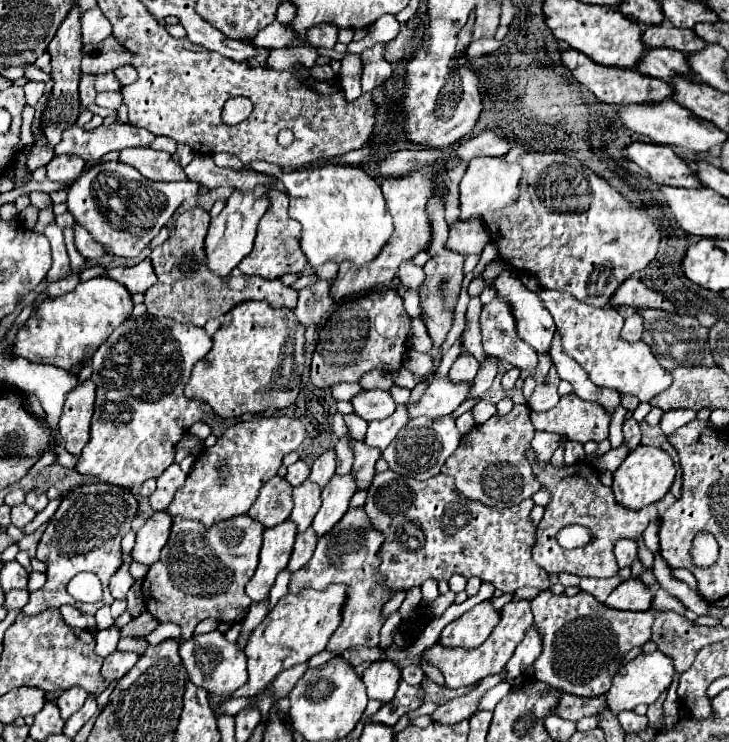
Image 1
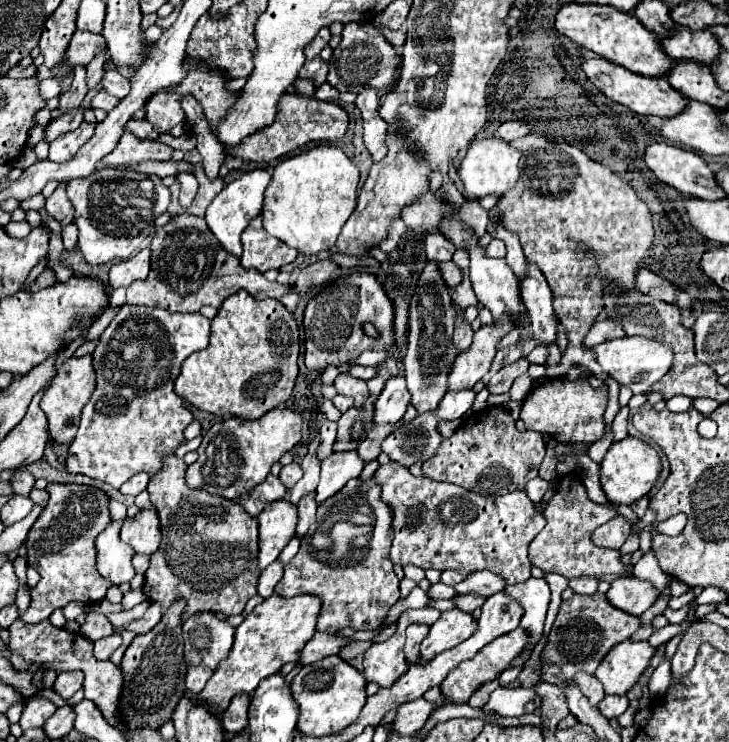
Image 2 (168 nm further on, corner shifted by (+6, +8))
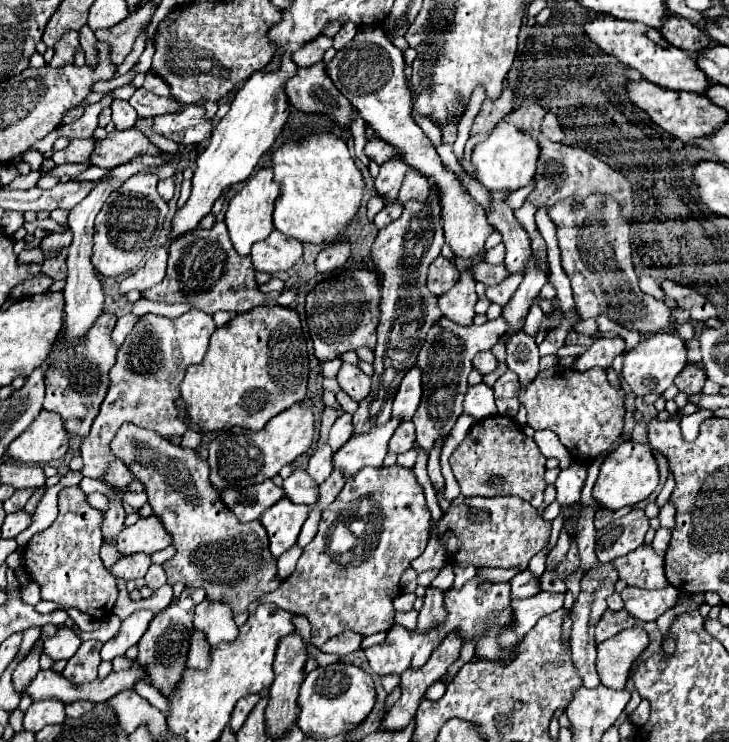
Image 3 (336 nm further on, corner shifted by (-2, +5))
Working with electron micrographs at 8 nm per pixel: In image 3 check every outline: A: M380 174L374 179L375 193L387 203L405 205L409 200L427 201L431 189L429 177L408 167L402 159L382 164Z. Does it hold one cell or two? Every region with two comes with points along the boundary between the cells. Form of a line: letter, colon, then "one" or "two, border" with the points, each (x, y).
A: two, border (408, 167), (398, 191), (397, 199), (399, 202)

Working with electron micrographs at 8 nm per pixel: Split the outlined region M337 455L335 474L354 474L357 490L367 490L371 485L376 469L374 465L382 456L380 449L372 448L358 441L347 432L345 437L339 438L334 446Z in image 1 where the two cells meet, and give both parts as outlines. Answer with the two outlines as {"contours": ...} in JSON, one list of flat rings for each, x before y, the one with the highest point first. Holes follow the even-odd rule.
{"contours":[[[347,432,345,437,339,438,336,442,335,453,337,455,337,467,335,474,337,475,347,475,351,473,353,468,353,444,357,442,358,439]],[[357,441,353,444,353,468,351,473,354,474,357,482,357,490,367,490,371,485,376,469,374,465,382,456,380,449,372,448]]]}

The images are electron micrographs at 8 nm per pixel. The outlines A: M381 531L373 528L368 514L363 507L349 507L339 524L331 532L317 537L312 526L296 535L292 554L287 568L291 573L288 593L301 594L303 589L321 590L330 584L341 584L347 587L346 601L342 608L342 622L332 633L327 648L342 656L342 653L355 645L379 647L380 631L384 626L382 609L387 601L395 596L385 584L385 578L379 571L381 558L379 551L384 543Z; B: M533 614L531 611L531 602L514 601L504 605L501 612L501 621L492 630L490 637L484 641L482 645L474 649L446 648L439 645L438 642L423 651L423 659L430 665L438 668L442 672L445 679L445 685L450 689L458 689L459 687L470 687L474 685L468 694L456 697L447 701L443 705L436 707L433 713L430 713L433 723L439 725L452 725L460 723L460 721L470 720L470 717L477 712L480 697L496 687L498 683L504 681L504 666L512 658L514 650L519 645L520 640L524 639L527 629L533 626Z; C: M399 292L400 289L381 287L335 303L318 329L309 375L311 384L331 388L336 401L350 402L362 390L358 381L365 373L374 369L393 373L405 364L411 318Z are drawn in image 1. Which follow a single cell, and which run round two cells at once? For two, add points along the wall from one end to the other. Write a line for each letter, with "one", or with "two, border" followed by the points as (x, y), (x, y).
A: two, border (318, 538), (310, 558), (301, 568), (291, 574)
B: two, border (503, 670), (486, 676), (474, 686)
C: two, border (357, 382), (340, 381), (330, 387)

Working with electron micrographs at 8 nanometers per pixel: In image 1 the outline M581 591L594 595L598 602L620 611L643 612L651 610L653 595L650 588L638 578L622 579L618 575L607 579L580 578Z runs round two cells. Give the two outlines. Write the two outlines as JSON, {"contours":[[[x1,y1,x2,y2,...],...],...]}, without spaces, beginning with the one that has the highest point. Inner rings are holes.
{"contours":[[[618,575,607,579,582,577,580,578,579,587,581,591,590,593,590,595,594,595,594,598,596,598,598,602,605,602,605,599,608,598,608,594,613,593,614,589,616,589,616,586,620,585,622,581,625,580]],[[629,578,616,586,613,593,608,594,603,605,620,611,643,612,651,610,653,595,650,588,638,578]]]}

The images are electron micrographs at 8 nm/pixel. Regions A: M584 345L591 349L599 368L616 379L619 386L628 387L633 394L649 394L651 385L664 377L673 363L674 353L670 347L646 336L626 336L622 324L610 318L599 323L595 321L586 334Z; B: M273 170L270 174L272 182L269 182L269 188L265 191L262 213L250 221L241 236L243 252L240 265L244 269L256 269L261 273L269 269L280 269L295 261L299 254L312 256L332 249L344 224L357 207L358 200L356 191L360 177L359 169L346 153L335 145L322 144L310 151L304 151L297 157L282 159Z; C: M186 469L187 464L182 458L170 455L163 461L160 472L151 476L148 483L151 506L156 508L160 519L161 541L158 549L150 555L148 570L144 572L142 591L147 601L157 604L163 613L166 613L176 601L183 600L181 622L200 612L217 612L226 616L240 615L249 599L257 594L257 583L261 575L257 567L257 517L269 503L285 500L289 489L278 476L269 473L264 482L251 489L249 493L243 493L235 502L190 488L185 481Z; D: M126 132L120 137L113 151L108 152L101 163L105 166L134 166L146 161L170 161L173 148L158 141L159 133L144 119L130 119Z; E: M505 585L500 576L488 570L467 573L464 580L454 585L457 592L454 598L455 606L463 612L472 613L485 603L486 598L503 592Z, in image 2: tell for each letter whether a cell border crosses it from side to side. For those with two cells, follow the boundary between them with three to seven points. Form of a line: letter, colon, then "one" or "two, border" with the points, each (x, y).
A: two, border (625, 336), (607, 339), (590, 348)
B: two, border (261, 215), (263, 228), (271, 235), (283, 240), (299, 253)
C: two, border (237, 501), (250, 515), (256, 518)
D: two, border (126, 132), (128, 131), (140, 140), (157, 140)
E: two, border (457, 594), (472, 592), (485, 598)

